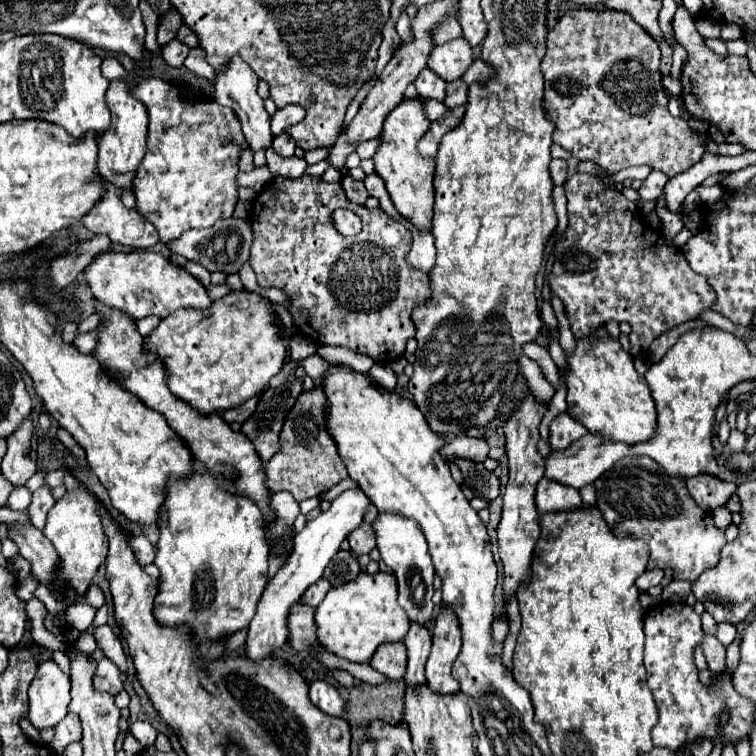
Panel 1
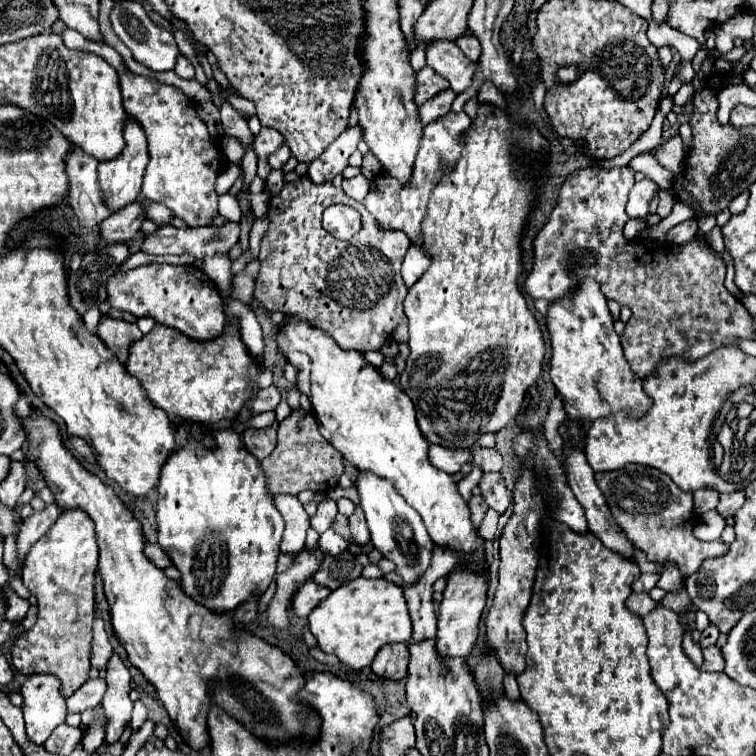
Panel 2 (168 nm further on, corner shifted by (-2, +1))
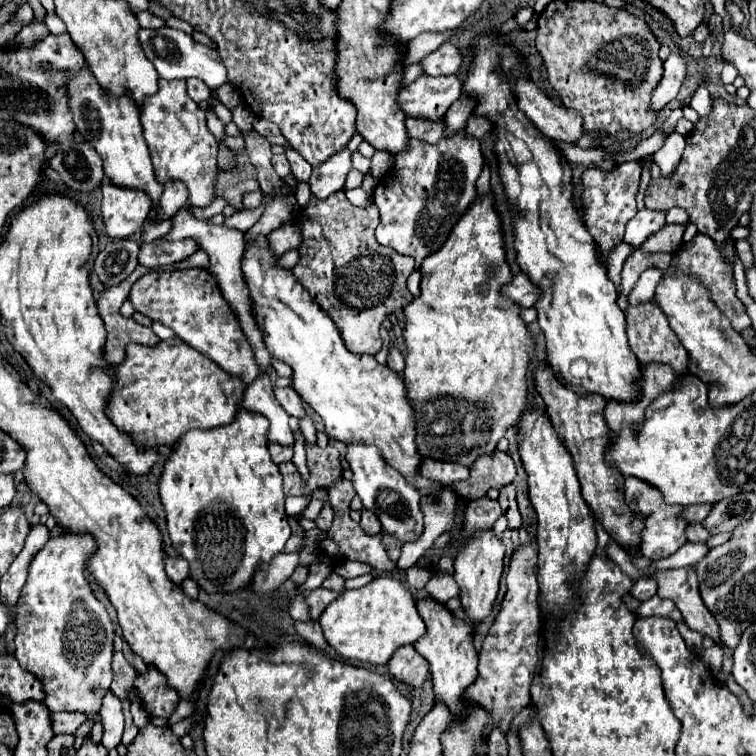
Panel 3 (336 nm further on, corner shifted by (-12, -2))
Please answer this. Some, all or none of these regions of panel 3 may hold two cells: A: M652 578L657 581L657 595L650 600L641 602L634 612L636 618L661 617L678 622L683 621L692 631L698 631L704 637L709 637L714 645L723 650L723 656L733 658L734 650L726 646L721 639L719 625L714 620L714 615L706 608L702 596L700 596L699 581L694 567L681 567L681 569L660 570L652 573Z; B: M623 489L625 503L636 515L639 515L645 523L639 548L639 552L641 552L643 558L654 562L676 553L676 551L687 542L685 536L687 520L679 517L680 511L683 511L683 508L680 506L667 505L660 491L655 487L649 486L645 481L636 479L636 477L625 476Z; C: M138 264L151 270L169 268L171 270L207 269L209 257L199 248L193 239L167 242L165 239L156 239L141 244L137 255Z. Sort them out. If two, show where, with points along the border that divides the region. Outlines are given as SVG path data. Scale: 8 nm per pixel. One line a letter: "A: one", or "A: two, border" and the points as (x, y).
A: two, border (657, 593), (659, 596), (669, 598), (672, 601), (683, 620)
B: one
C: two, border (198, 247), (187, 257), (174, 262), (168, 267)

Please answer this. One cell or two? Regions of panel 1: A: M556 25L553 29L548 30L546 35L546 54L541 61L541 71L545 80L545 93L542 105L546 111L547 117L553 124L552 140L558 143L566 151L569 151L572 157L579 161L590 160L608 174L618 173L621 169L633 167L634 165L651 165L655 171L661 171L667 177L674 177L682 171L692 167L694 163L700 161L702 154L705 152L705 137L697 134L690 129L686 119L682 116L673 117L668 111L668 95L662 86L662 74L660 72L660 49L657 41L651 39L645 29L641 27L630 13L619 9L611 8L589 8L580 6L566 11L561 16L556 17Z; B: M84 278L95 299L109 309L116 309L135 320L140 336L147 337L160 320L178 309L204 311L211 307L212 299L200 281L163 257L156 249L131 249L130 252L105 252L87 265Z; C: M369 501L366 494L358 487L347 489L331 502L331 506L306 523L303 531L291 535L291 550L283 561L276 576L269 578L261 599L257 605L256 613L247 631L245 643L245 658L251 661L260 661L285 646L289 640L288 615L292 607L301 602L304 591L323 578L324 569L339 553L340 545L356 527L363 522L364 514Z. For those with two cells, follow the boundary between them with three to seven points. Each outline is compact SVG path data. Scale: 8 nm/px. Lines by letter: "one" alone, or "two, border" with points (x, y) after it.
A: one
B: two, border (160, 319), (154, 314), (150, 314), (135, 320)
C: one

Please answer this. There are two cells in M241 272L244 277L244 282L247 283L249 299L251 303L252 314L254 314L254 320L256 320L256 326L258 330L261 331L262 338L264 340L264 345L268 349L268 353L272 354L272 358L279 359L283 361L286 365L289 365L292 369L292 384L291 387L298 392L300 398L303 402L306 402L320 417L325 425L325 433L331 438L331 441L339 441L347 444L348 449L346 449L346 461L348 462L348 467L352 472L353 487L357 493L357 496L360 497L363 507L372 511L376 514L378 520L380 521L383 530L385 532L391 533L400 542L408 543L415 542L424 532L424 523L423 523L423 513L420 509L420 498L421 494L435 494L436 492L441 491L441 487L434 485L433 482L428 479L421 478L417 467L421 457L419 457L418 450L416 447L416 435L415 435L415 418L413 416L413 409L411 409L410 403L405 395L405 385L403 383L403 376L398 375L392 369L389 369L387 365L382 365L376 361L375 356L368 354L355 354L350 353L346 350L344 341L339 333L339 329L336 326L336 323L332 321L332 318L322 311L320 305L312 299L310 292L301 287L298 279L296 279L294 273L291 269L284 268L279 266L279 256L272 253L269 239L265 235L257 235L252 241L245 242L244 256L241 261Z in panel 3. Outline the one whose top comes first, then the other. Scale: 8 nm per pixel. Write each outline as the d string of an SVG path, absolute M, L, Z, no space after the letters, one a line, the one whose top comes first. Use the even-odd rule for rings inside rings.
M257 235L252 241L245 242L241 272L248 286L252 314L268 353L272 354L272 358L279 359L291 367L291 387L298 392L303 402L322 417L325 433L331 441L345 444L353 441L356 444L375 444L380 448L384 460L397 468L410 485L421 491L421 494L440 492L440 486L421 478L417 470L421 457L416 447L415 418L405 395L403 376L389 369L387 365L378 363L373 355L355 354L346 350L336 323L322 311L320 305L312 299L310 292L300 286L291 269L279 266L279 256L272 253L267 236Z
M347 444L346 461L352 472L353 487L363 507L376 514L383 530L391 533L400 542L415 542L424 532L423 513L420 509L421 491L410 485L397 468L384 460L380 448L375 444Z

